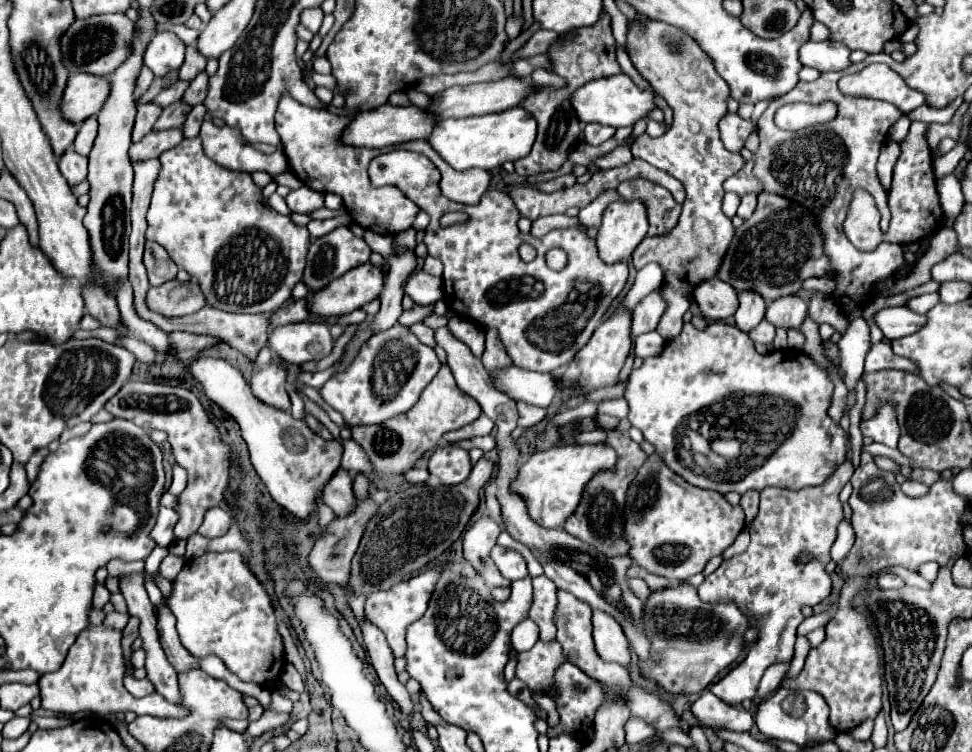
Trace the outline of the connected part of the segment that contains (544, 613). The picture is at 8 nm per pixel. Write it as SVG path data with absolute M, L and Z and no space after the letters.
M546 576L532 578L532 584L534 584L534 600L532 600L528 618L538 624L540 640L552 642L556 636L556 626L552 622L552 614L558 604L558 598L556 598L558 588Z

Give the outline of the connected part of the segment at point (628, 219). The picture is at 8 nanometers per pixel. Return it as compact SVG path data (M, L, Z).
M640 200L612 202L596 236L598 254L604 262L628 260L648 232L648 212Z

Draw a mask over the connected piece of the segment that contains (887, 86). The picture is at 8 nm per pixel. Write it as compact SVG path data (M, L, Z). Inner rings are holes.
M884 64L866 66L862 72L844 76L840 80L840 90L850 96L880 98L896 104L900 112L908 114L924 104L924 94L908 88L896 72L890 72Z

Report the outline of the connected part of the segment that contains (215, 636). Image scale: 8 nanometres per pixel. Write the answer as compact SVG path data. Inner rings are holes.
M206 552L200 558L187 560L166 604L176 616L182 644L192 656L216 654L242 682L270 686L272 708L278 712L292 710L292 700L280 694L278 684L286 658L274 608L240 552Z

